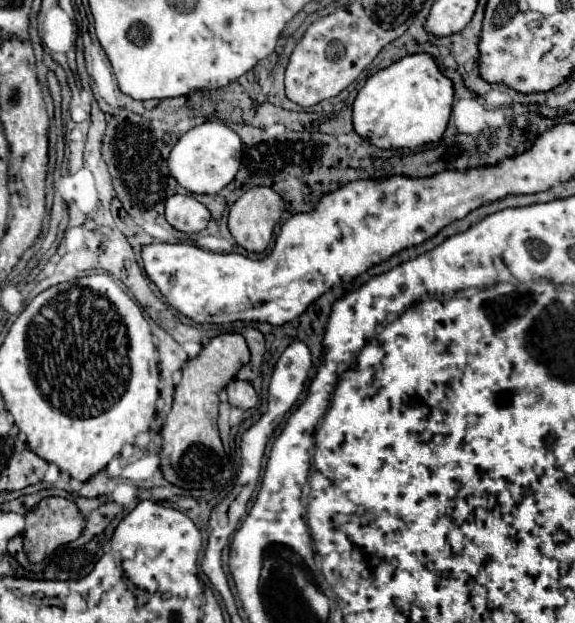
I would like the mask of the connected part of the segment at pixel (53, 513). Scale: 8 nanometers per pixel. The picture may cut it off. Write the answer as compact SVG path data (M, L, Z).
M46 497L34 509L26 513L26 531L24 531L24 551L30 561L40 563L48 557L56 547L78 539L80 531L84 529L84 517L78 505L64 497Z

